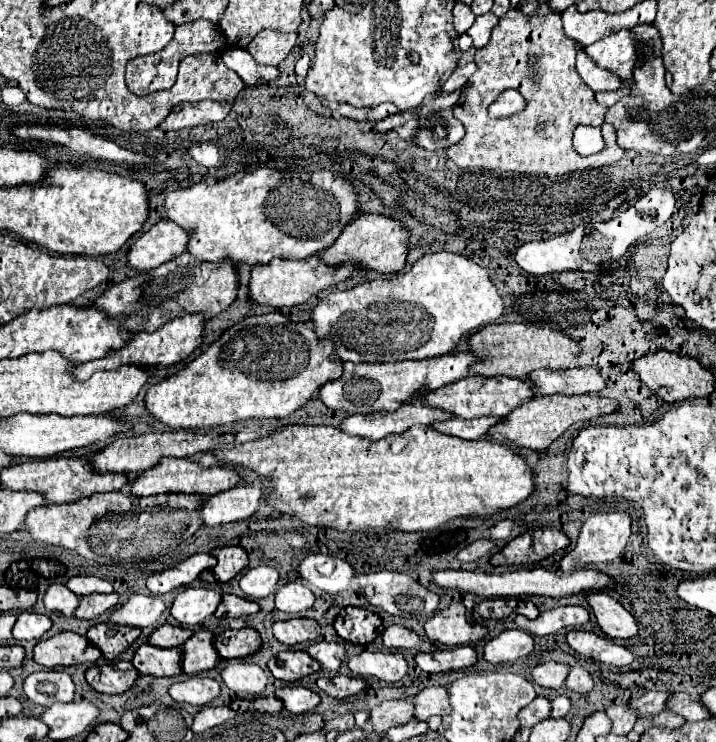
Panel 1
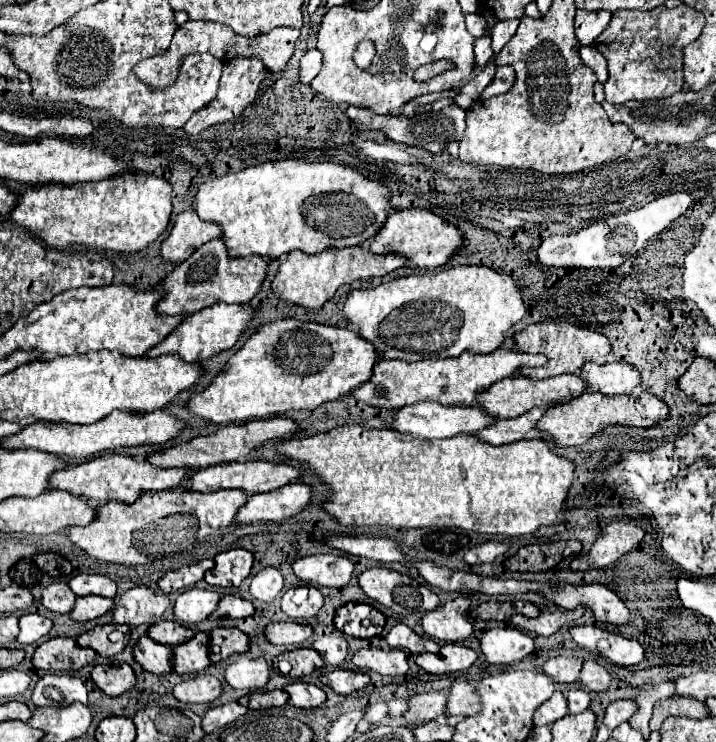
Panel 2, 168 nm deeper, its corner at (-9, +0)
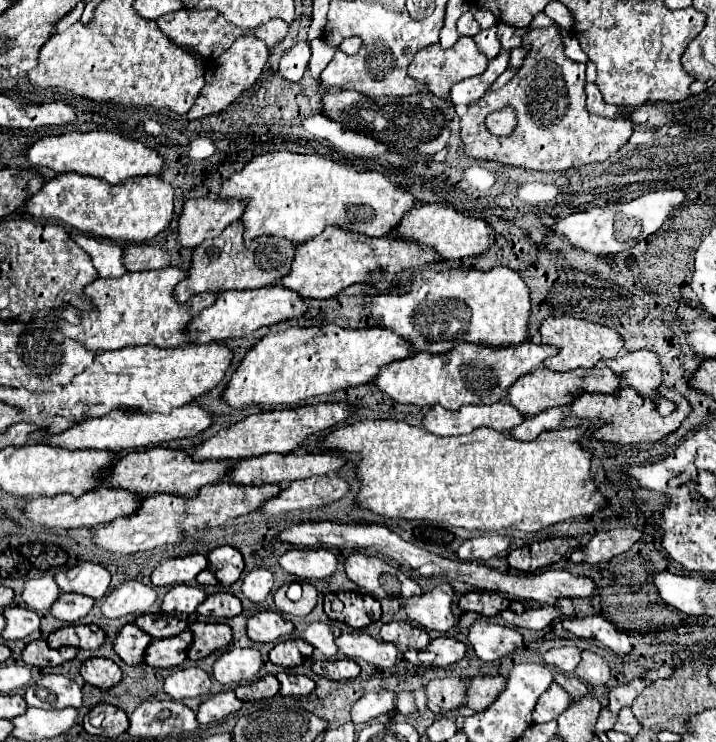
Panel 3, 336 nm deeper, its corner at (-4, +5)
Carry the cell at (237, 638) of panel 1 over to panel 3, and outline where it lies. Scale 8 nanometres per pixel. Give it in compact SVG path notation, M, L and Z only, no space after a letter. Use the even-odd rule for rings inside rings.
M190 623L190 631L194 633L194 641L188 649L188 657L194 661L232 643L232 627L224 623Z

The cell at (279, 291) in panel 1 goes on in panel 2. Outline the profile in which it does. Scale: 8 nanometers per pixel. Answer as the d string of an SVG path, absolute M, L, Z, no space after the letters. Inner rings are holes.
M353 246L353 248L327 248L321 254L315 256L307 256L301 250L293 250L287 256L287 262L283 262L279 266L279 272L273 280L273 292L283 298L289 300L293 304L305 306L305 308L321 308L327 300L331 300L337 292L339 286L349 284L353 280L367 280L367 278L381 278L385 274L391 274L399 268L403 268L407 262L407 258L399 256L399 254L375 254L371 250L365 250L361 246Z

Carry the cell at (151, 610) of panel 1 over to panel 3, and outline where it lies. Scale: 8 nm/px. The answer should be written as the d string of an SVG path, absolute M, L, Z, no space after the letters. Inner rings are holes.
M126 581L106 595L102 613L110 619L118 619L124 615L150 613L156 599L158 599L158 595L152 587L148 587L140 581Z

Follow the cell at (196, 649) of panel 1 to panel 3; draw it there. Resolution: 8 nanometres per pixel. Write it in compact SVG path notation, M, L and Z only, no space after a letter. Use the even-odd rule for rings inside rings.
M190 629L170 639L156 639L146 651L146 663L152 667L178 667L188 659L188 647L194 635Z

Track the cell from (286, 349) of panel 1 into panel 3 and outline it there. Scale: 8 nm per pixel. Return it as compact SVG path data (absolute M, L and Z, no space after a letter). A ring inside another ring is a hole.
M324 325L270 331L248 349L220 399L236 409L248 405L296 405L304 399L370 383L384 365L408 355L412 355L410 343L382 327L342 329Z

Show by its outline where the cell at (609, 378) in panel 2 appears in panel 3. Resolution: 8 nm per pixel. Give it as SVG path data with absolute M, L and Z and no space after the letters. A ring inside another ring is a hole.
M634 351L618 355L606 365L622 379L624 385L632 387L638 395L648 395L656 405L658 413L667 416L675 409L675 405L662 397L658 397L656 387L662 381L662 369L658 357L652 351Z

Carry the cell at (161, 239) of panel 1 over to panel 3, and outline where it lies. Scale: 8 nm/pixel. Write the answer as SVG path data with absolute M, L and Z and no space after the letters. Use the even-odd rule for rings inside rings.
M190 199L178 219L178 245L196 247L204 239L220 235L230 223L242 217L242 203L236 199Z

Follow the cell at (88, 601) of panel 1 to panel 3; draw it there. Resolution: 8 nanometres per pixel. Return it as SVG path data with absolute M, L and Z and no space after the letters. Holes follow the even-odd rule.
M62 593L58 597L58 601L54 603L52 615L66 621L66 623L76 623L82 617L86 617L90 613L90 609L94 607L94 599L86 597L86 595L78 595L78 593Z

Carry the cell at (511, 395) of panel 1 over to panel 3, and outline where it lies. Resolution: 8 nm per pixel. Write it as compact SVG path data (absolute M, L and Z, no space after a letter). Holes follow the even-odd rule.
M592 367L592 369L572 369L566 373L556 373L550 369L538 369L526 375L520 375L518 381L508 389L508 401L522 411L522 415L530 417L550 407L562 407L572 403L572 399L580 393L610 393L620 387L620 377L614 375L608 367Z

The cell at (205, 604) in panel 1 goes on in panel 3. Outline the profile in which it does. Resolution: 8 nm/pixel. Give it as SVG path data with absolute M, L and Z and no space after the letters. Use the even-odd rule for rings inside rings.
M174 585L162 599L162 613L174 615L174 613L184 613L192 615L196 607L206 599L206 593L200 587L192 585Z

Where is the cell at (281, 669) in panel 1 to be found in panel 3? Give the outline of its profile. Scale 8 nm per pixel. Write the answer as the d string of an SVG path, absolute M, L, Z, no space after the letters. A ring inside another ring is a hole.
M294 639L294 641L278 643L270 651L270 661L282 667L296 667L302 665L302 661L308 659L310 655L312 655L312 647L302 639Z

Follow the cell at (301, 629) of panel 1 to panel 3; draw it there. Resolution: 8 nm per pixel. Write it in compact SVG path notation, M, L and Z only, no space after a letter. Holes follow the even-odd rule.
M260 611L248 619L248 637L252 641L274 641L292 633L292 621L284 619L276 611Z

